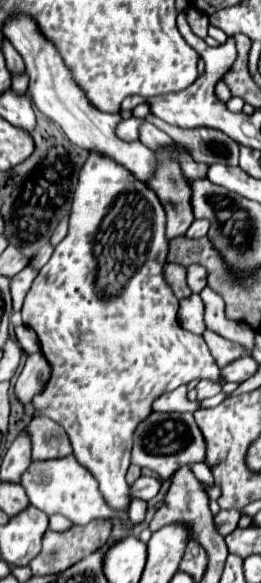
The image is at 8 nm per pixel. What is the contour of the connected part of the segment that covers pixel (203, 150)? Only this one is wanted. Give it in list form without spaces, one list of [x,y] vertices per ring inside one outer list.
[[[148,114],[146,120],[154,124],[156,128],[164,130],[174,142],[182,144],[194,158],[194,162],[206,162],[206,164],[238,164],[238,144],[230,142],[222,132],[210,130],[210,128],[194,128],[184,130],[178,126],[170,126],[156,118],[154,114]]]

